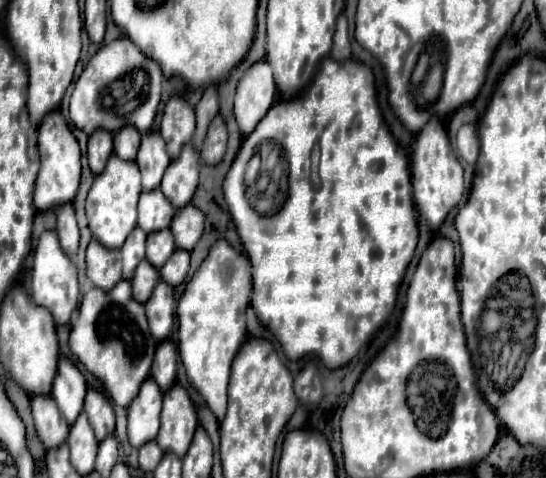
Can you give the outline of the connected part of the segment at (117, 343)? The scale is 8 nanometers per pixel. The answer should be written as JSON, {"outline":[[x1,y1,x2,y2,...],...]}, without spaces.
{"outline":[[122,279,110,291,92,289,84,295,78,315,72,321,70,349,84,363,84,367,104,383,116,405,130,405,142,381,150,375,150,365,156,351,156,341,152,341,152,333,148,333,144,305,134,299,130,281]]}

